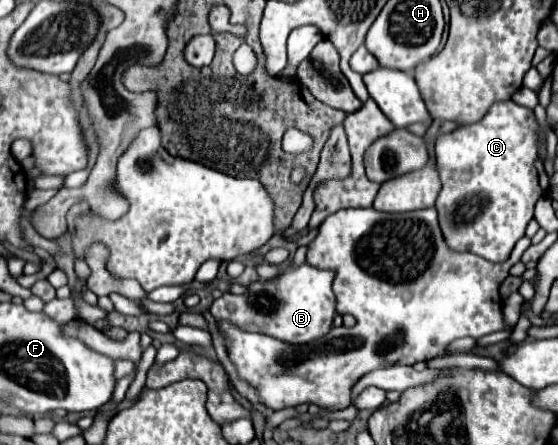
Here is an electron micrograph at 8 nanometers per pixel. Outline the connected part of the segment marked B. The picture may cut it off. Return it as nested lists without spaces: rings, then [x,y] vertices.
[[[313,265],[289,267],[269,281],[253,281],[247,285],[245,295],[223,293],[213,301],[211,313],[215,319],[227,319],[237,323],[245,331],[273,335],[289,343],[309,343],[317,337],[323,337],[337,315],[337,299],[333,293],[333,269],[317,269]]]

